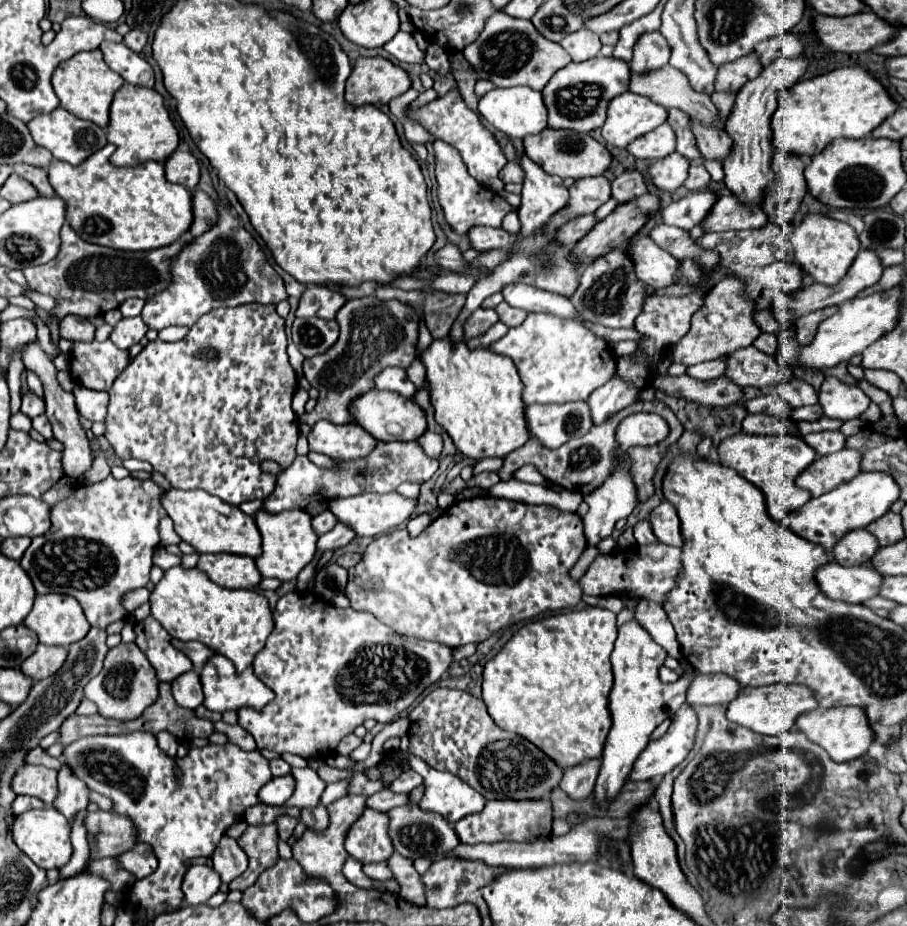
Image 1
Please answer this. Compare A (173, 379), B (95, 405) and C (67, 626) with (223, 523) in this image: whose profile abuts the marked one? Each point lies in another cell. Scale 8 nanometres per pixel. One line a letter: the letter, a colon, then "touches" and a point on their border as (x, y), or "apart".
A: touches (207, 492)
B: apart
C: apart

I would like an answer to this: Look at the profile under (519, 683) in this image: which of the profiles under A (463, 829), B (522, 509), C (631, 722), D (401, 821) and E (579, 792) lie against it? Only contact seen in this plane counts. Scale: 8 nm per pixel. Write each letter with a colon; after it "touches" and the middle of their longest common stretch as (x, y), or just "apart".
A: apart
B: touches (538, 616)
C: touches (609, 693)
D: apart
E: touches (582, 762)

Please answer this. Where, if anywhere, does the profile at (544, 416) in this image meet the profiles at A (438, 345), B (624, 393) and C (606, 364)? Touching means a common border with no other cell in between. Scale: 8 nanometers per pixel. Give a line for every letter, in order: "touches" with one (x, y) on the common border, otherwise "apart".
A: touches (525, 422)
B: touches (589, 413)
C: touches (555, 403)

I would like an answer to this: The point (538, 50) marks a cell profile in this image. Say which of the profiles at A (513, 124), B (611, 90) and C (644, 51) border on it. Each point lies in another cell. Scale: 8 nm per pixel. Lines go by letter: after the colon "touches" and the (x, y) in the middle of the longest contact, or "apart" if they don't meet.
A: touches (519, 85)
B: touches (554, 74)
C: apart

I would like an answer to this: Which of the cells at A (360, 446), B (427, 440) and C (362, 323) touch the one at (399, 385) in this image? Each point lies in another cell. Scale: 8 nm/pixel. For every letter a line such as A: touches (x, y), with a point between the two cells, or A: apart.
A: apart
B: apart
C: touches (386, 368)

